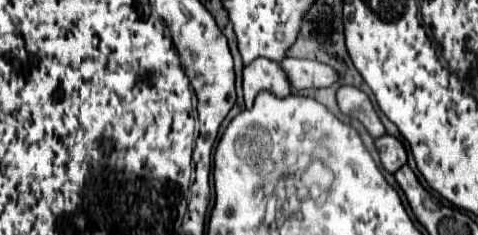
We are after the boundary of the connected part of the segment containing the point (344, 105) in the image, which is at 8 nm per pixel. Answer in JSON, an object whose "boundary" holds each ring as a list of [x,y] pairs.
{"boundary":[[[342,86],[336,92],[336,102],[338,102],[340,112],[344,116],[356,118],[370,132],[372,138],[378,138],[378,136],[384,134],[384,126],[378,120],[370,98],[364,92],[360,92],[354,86]]]}

